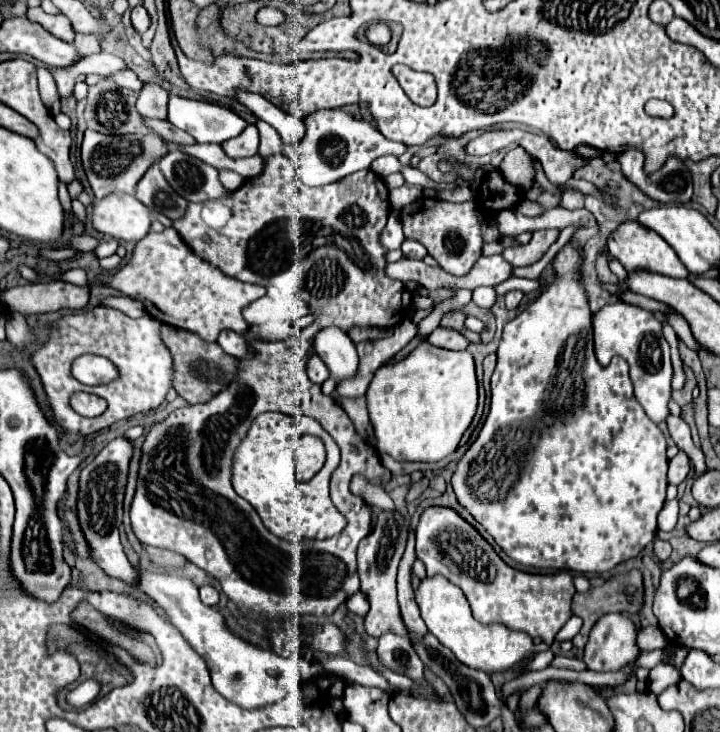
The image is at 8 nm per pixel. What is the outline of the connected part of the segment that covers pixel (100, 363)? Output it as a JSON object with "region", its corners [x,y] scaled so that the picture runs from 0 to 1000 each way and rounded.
{"region":[[[118,484],[101,495],[101,514],[115,525],[151,525],[163,511],[163,500],[143,486]]]}

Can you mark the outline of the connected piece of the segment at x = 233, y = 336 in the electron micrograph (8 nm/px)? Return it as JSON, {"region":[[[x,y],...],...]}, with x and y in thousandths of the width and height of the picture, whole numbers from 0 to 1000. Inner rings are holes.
{"region":[[[310,451],[310,454],[304,456],[301,467],[304,467],[304,473],[307,473],[315,484],[329,486],[329,489],[332,489],[332,484],[346,484],[346,478],[349,478],[346,470],[340,470],[338,459],[332,459],[329,454],[321,454],[321,451]]]}

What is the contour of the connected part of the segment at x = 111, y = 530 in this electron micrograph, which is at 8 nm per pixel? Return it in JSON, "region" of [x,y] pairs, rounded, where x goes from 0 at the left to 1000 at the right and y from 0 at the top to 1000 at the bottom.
{"region":[[[171,596],[154,601],[138,620],[132,620],[132,626],[113,642],[107,694],[110,694],[110,713],[115,730],[126,746],[135,770],[151,787],[188,801],[193,795],[193,781],[179,770],[165,740],[165,716],[171,708],[171,675],[176,664],[182,623],[185,623],[185,604]]]}

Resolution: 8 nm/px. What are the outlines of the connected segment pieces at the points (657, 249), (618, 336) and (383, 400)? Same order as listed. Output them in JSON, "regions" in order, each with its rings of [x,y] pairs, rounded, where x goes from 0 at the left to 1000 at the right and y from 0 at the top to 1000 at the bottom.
{"regions":[[[[885,301],[865,303],[846,322],[843,339],[846,339],[846,347],[857,352],[871,372],[874,369],[907,369],[910,374],[929,374],[929,380],[957,380],[957,372],[949,363],[949,358],[940,352],[938,342],[915,320],[910,320],[907,314],[899,314]]],[[[854,413],[838,418],[824,432],[824,464],[826,486],[835,500],[843,500],[851,486],[863,486],[871,492],[885,549],[893,555],[896,566],[910,579],[924,577],[929,568],[935,500],[929,492],[929,470],[918,454],[918,440],[901,423],[893,423],[871,413]]],[[[588,464],[557,495],[521,508],[510,530],[524,615],[557,631],[607,631],[629,620],[663,563],[663,516],[651,481],[613,478]]]]}

